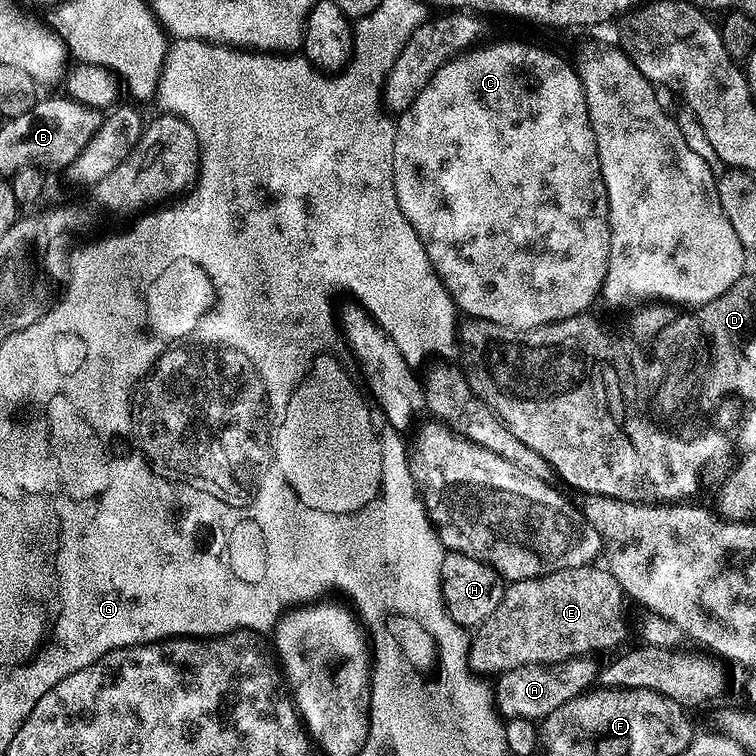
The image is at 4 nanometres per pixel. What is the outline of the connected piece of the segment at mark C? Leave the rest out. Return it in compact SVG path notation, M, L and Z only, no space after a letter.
M504 40L485 48L472 46L447 60L430 78L430 82L405 112L395 121L394 158L392 159L392 189L396 204L406 222L421 240L429 258L429 266L465 317L494 322L507 328L537 328L571 316L582 316L601 295L608 269L610 229L608 228L608 199L602 182L602 170L596 153L594 130L590 126L584 91L576 69L556 52L523 44L520 40Z

